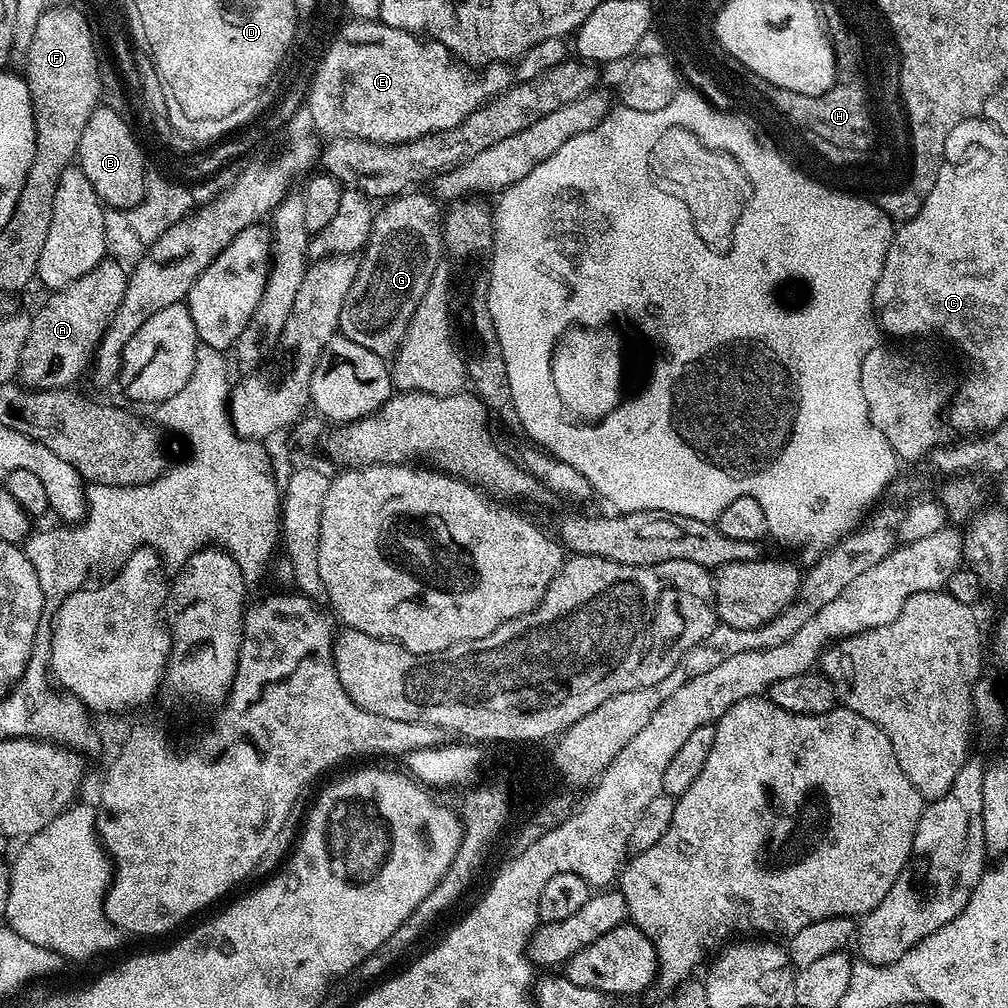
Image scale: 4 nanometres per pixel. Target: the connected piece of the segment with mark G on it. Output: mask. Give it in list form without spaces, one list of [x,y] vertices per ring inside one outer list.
[[[408,190],[399,196],[393,196],[381,208],[375,209],[372,234],[362,249],[360,269],[350,286],[350,294],[346,294],[346,302],[342,302],[339,335],[350,338],[350,342],[358,342],[358,346],[366,346],[374,354],[385,358],[391,357],[402,342],[408,329],[410,318],[422,302],[422,294],[430,286],[434,274],[441,267],[442,257],[442,212],[437,201],[424,190]]]

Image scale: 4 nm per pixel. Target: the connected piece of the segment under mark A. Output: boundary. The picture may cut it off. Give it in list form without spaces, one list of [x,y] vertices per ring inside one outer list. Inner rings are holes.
[[[106,258],[90,274],[82,274],[78,282],[53,291],[44,308],[34,312],[26,346],[22,346],[22,358],[18,365],[19,383],[29,390],[42,388],[66,388],[91,365],[100,339],[110,326],[118,306],[122,306],[122,294],[126,294],[128,272],[119,260]]]

